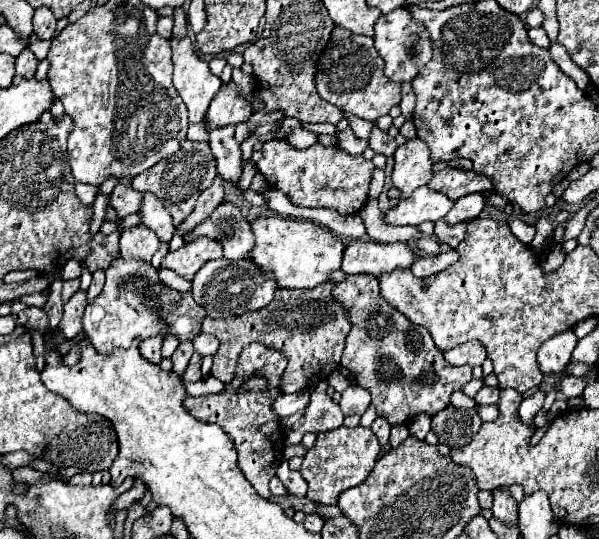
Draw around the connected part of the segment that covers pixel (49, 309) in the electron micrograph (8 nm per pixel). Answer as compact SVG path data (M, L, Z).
M56 278L56 280L50 284L52 294L50 294L50 298L48 298L46 306L44 306L44 312L48 314L48 318L50 318L50 326L52 326L52 328L56 328L56 326L58 326L58 322L60 322L60 318L62 318L60 288L62 288L62 280L60 280L60 278Z

